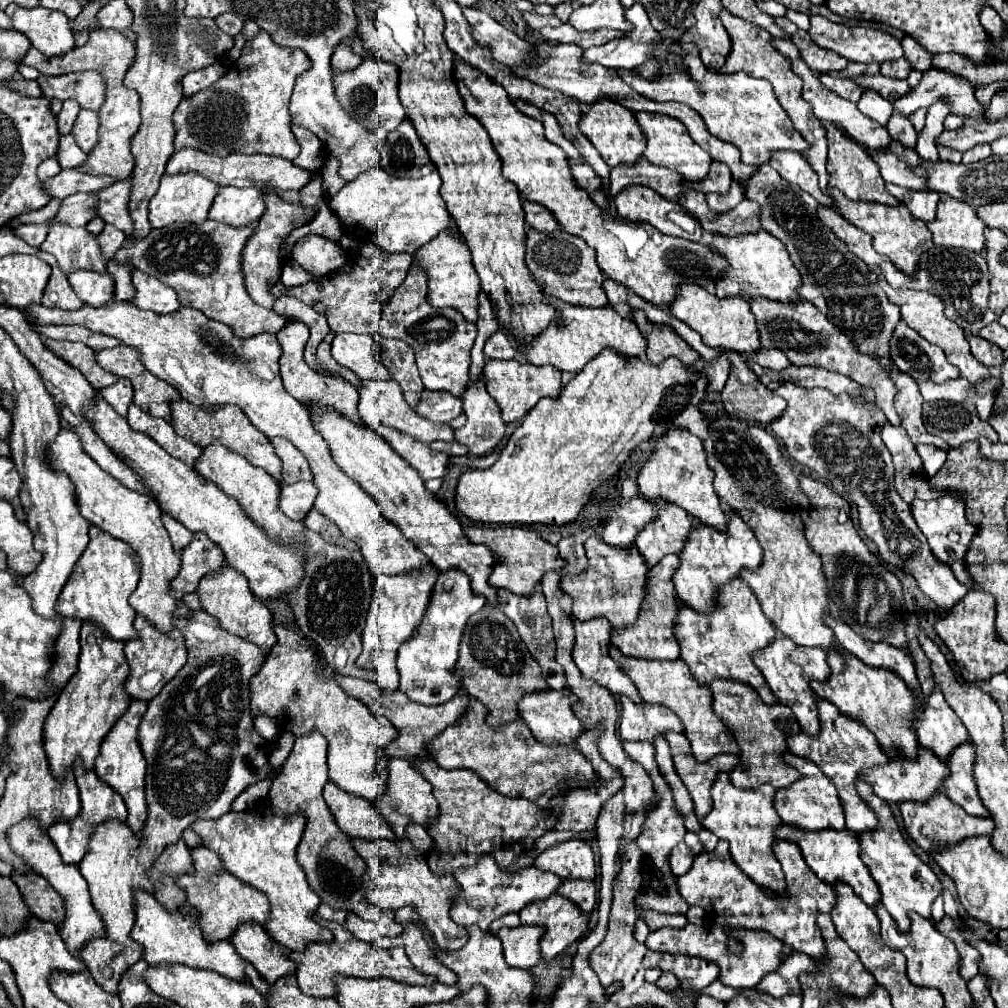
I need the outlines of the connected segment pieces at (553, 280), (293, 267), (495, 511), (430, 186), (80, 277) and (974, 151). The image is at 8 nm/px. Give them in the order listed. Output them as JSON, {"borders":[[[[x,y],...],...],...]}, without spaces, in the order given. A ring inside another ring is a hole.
{"borders":[[[[529,230],[527,238],[529,238],[527,266],[535,274],[537,282],[543,286],[543,292],[573,306],[585,306],[585,308],[607,306],[607,296],[601,290],[603,272],[597,266],[593,248],[589,248],[587,244],[583,244],[583,240],[563,230],[555,230],[551,234],[539,234]]],[[[297,264],[285,265],[282,268],[280,280],[287,287],[298,286],[305,284],[311,280],[318,280],[320,278],[315,277]]],[[[607,350],[593,358],[561,392],[559,400],[543,398],[527,412],[521,426],[511,434],[499,460],[487,470],[467,470],[457,482],[457,512],[483,524],[519,524],[519,526],[567,526],[577,520],[581,510],[593,502],[593,492],[605,482],[619,480],[619,470],[631,458],[635,448],[655,436],[661,410],[661,432],[675,426],[673,418],[687,404],[699,404],[705,396],[707,380],[685,370],[675,358],[653,366],[641,360],[625,362]]],[[[379,166],[371,172],[365,172],[351,184],[345,184],[329,200],[329,208],[333,208],[333,212],[347,226],[353,238],[369,240],[385,252],[413,254],[453,222],[439,196],[439,188],[441,178],[437,170],[423,178],[391,178]]],[[[77,270],[69,274],[69,284],[75,294],[91,306],[103,306],[113,298],[113,278],[109,272],[99,274],[93,270]]],[[[981,144],[981,146],[975,146],[964,152],[962,154],[962,163],[973,164],[989,156],[991,156],[991,146],[989,144]]]]}

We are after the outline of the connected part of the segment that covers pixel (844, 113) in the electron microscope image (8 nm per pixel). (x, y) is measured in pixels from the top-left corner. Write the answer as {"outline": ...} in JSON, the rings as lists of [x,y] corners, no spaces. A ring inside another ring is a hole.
{"outline":[[[777,38],[777,40],[775,40],[775,48],[777,48],[783,56],[791,58],[793,72],[799,74],[799,76],[803,78],[803,82],[805,82],[805,84],[803,84],[803,98],[811,104],[811,108],[813,108],[813,112],[815,112],[815,116],[817,116],[819,120],[839,122],[839,126],[841,126],[849,136],[853,136],[855,140],[859,140],[859,142],[863,142],[863,144],[867,144],[867,146],[873,146],[873,148],[885,148],[885,146],[891,142],[891,136],[889,136],[887,128],[883,128],[881,124],[875,124],[871,118],[863,116],[863,114],[859,112],[857,104],[853,104],[853,102],[841,98],[841,96],[835,96],[835,92],[829,92],[825,86],[821,86],[817,74],[811,72],[811,70],[807,68],[807,64],[803,62],[803,58],[799,56],[797,46],[793,46],[789,40],[779,40],[779,38]]]}

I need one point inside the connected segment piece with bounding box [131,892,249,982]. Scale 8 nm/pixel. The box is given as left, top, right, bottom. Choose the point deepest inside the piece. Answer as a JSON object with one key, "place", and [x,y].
{"place":[168,939]}

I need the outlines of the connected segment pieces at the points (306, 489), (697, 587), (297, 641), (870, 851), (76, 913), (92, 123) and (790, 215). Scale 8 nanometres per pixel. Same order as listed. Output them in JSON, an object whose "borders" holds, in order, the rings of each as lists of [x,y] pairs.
{"borders":[[[[295,482],[291,486],[281,488],[279,508],[291,520],[303,520],[307,512],[313,508],[317,496],[317,488],[313,482]]],[[[733,514],[729,520],[727,534],[713,532],[713,528],[699,524],[691,532],[679,558],[681,558],[681,566],[673,576],[679,600],[691,606],[693,610],[697,610],[699,614],[711,614],[719,602],[721,588],[729,584],[733,578],[739,578],[743,568],[757,570],[763,562],[763,550],[757,538],[753,536],[751,528],[743,520],[739,520],[739,516]]],[[[283,626],[275,628],[277,644],[263,664],[263,672],[251,682],[251,710],[255,716],[267,714],[279,724],[279,732],[293,732],[295,736],[317,728],[329,744],[329,780],[341,790],[365,798],[371,804],[387,792],[389,768],[385,748],[399,736],[387,718],[371,714],[371,710],[353,696],[347,696],[335,680],[323,674],[309,642]]],[[[857,780],[857,788],[859,788],[859,794],[863,796],[863,800],[875,810],[875,814],[879,818],[879,828],[877,830],[859,834],[861,860],[869,868],[871,876],[875,878],[875,882],[879,884],[883,906],[895,918],[899,930],[901,932],[909,932],[907,930],[911,926],[909,914],[917,912],[917,914],[921,914],[925,918],[931,918],[931,906],[933,906],[935,898],[943,892],[943,886],[941,886],[937,874],[911,850],[911,846],[903,838],[903,834],[901,834],[901,830],[897,826],[897,820],[895,820],[891,808],[887,806],[887,802],[881,800],[873,792],[873,788],[869,784],[865,784],[863,780]]],[[[15,824],[15,828],[11,828],[11,848],[13,852],[19,852],[19,856],[23,856],[29,864],[35,864],[35,872],[47,878],[47,882],[65,898],[67,920],[63,922],[63,928],[59,932],[67,948],[73,952],[73,956],[77,956],[77,950],[87,940],[91,940],[91,936],[99,936],[99,932],[103,932],[103,924],[99,924],[99,914],[91,908],[87,882],[79,874],[79,868],[71,868],[71,864],[63,864],[59,852],[55,852],[55,846],[49,842],[49,838],[39,840],[39,836],[35,836],[35,824]]],[[[81,110],[71,134],[75,136],[79,148],[89,154],[99,142],[99,114],[93,110]]],[[[765,164],[759,168],[747,182],[745,196],[749,200],[759,202],[761,206],[761,224],[767,232],[775,234],[789,250],[791,260],[799,268],[803,276],[803,286],[799,288],[799,296],[803,300],[813,302],[837,328],[843,330],[843,334],[849,334],[861,352],[875,354],[881,358],[881,364],[891,372],[891,378],[895,386],[899,386],[899,394],[895,396],[895,410],[903,422],[903,428],[907,430],[913,444],[939,444],[935,436],[931,436],[921,420],[921,404],[923,398],[919,394],[917,382],[911,376],[905,376],[891,364],[891,358],[887,356],[887,344],[891,340],[891,332],[895,324],[899,322],[899,306],[891,304],[885,296],[885,292],[877,284],[875,272],[871,272],[863,260],[851,256],[843,244],[835,238],[835,234],[825,228],[817,218],[817,202],[797,186],[793,186],[793,198],[783,198],[781,194],[791,192],[789,184],[779,178],[779,174]]]]}

